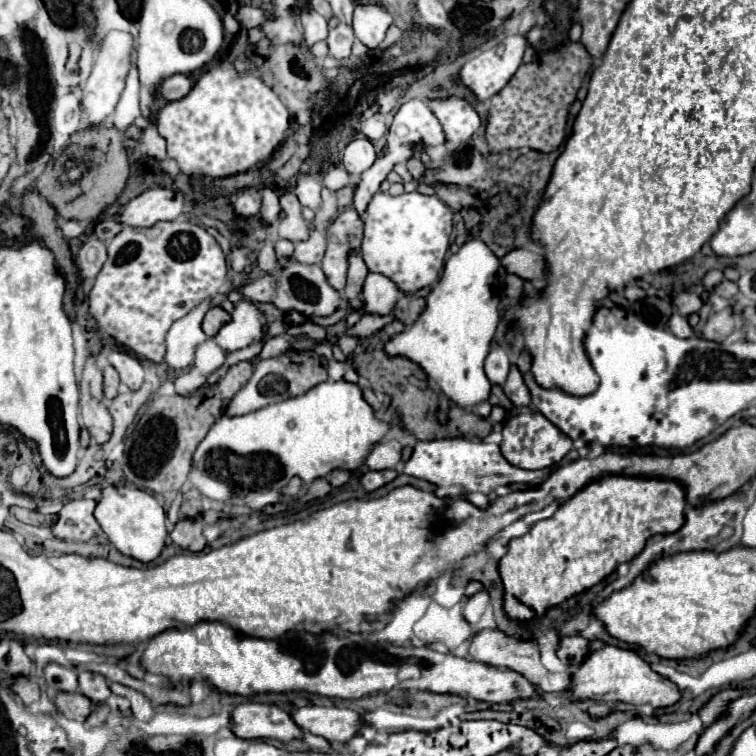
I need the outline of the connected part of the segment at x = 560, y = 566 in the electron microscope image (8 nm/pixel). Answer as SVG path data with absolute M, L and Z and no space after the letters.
M608 475L600 481L590 483L570 501L562 503L550 519L534 523L528 533L508 543L508 551L498 563L504 585L504 613L516 623L534 621L544 617L550 607L558 607L570 597L592 589L596 583L606 579L620 563L632 561L644 549L648 537L656 533L666 535L678 531L684 523L684 497L684 489L676 481L664 479Z

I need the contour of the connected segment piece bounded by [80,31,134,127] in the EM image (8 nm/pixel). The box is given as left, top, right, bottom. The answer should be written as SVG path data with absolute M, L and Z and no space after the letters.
M110 31L100 47L100 55L98 61L82 89L82 97L80 97L80 107L82 107L82 127L96 127L100 123L104 123L108 119L108 115L114 111L122 89L124 89L124 81L130 69L130 51L134 47L134 39L130 33L122 33L122 31Z

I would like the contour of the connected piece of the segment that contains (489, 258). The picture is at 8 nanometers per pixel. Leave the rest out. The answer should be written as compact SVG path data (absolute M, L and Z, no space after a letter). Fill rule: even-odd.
M466 241L460 251L450 255L444 263L442 277L428 293L426 309L420 313L416 323L386 343L388 355L404 355L418 363L430 379L438 381L442 393L464 409L472 409L476 403L486 401L490 395L488 377L484 373L484 359L500 321L498 269L500 259L492 255L488 247L484 247L484 241ZM444 335L450 339L456 339L456 335L460 337L460 357L458 353L444 349L450 347L446 341L442 341Z

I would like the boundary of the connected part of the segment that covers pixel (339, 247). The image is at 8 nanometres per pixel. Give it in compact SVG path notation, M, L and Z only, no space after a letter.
M354 209L342 213L328 229L328 247L326 257L322 259L322 269L328 283L338 291L346 285L346 257L350 251L360 249L362 231L364 221Z

